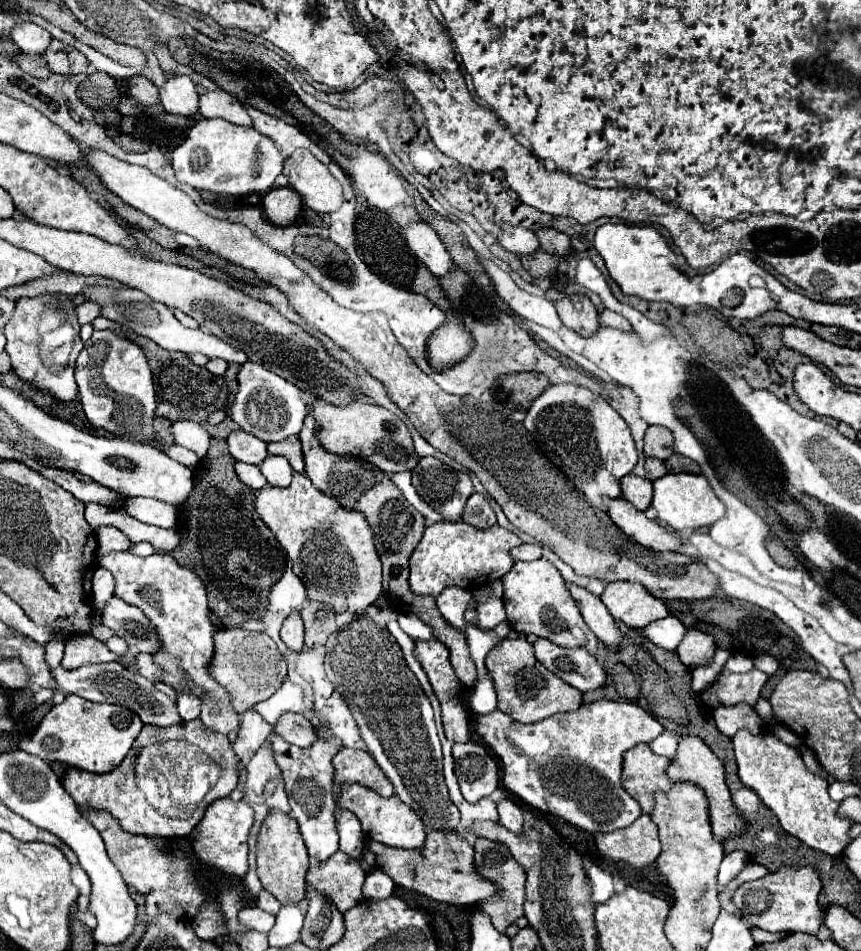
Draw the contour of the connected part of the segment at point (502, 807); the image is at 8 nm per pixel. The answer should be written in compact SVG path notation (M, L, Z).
M503 800L499 802L497 808L499 808L499 824L505 826L513 834L521 834L523 832L523 812L519 810L519 806L515 806L511 800Z

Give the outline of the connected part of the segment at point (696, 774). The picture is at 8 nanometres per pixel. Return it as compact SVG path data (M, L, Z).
M679 736L679 746L677 746L677 756L671 760L669 768L667 768L667 776L671 780L691 780L695 784L699 784L707 798L709 798L709 816L711 816L711 826L715 836L723 842L735 834L739 834L739 828L743 826L743 820L737 816L735 806L731 804L731 794L729 788L725 784L725 770L721 760L711 752L711 748L699 740L697 736Z

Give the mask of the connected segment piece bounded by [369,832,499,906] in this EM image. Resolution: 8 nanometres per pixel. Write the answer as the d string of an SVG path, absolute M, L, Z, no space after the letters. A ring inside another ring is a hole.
M427 832L427 842L419 852L403 850L403 848L389 848L379 842L371 842L369 850L377 854L377 868L389 874L397 886L427 894L429 898L437 902L455 904L455 906L473 906L499 894L499 888L491 880L477 874L473 866L475 850L457 832L455 834Z

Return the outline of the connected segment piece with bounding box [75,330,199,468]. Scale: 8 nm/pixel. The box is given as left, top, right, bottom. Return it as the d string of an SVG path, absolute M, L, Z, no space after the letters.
M95 330L93 336L85 342L75 366L75 380L79 386L79 398L89 422L97 428L105 428L121 438L151 444L161 448L169 458L181 462L187 468L193 468L199 462L199 456L183 446L161 446L151 438L153 418L155 418L155 388L153 374L147 364L145 352L135 342L117 336L111 330Z

